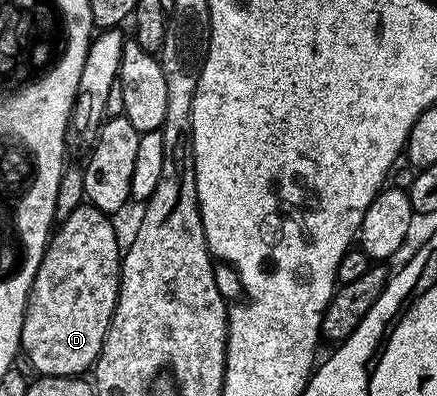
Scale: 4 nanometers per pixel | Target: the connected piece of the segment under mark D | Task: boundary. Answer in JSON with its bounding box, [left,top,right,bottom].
[21,204,123,378]

